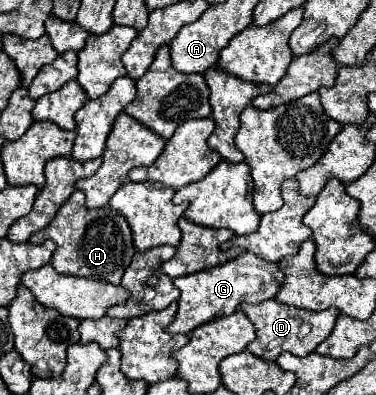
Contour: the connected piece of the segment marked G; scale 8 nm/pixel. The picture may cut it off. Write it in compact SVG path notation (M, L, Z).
M241 254L239 258L235 258L227 264L215 266L211 270L203 270L199 274L189 274L189 276L175 278L173 284L179 288L181 298L177 302L179 304L177 316L167 326L167 332L189 334L191 330L209 322L211 318L229 316L233 312L237 312L239 304L243 304L243 302L255 304L255 302L263 302L263 300L273 298L277 294L279 286L283 284L283 272L279 270L277 264L265 262L265 260L257 258L255 254Z

